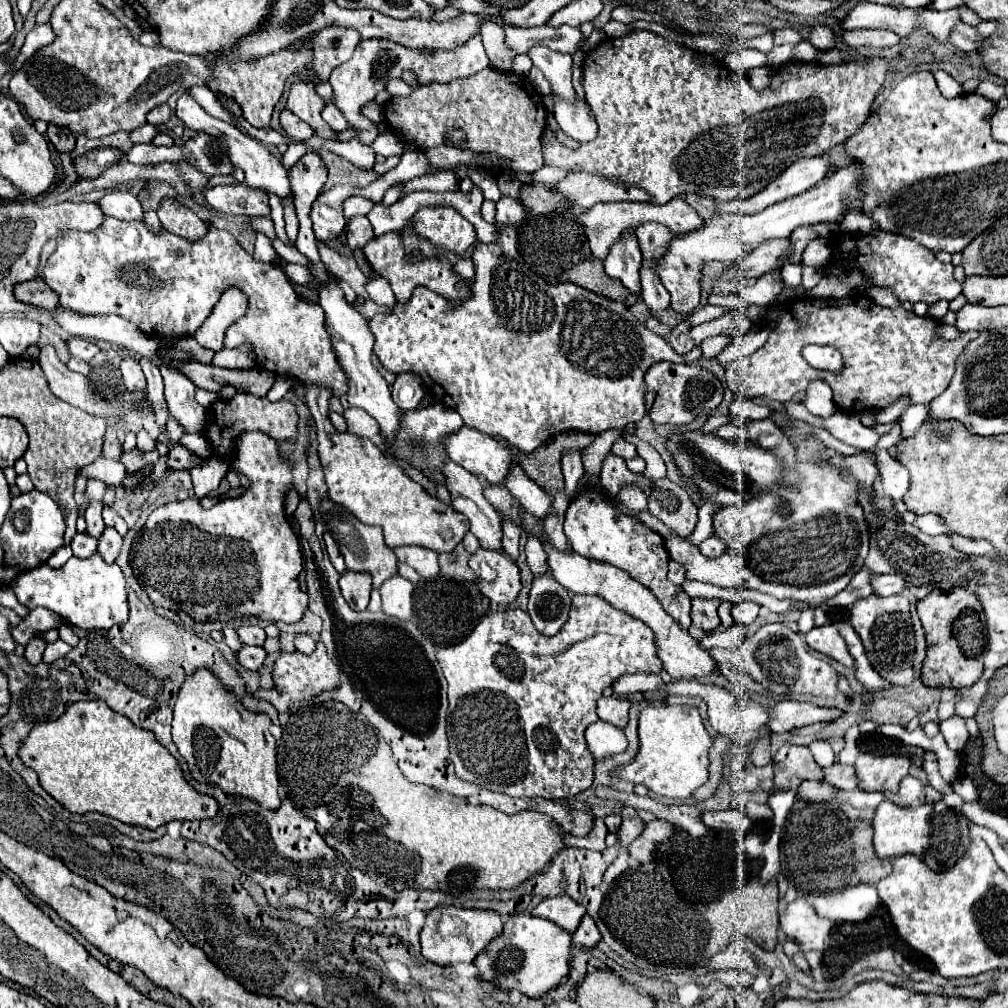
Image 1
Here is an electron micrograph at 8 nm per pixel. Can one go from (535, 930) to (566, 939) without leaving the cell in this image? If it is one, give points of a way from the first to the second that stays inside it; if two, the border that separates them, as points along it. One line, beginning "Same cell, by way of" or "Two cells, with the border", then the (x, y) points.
Same cell, by way of (551, 940)

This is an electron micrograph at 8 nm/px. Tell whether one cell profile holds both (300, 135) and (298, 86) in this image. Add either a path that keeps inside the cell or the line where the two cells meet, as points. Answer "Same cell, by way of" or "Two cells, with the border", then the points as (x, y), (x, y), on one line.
Two cells, with the border (285, 109), (301, 118), (304, 122), (307, 122), (308, 126), (313, 130), (313, 135)

